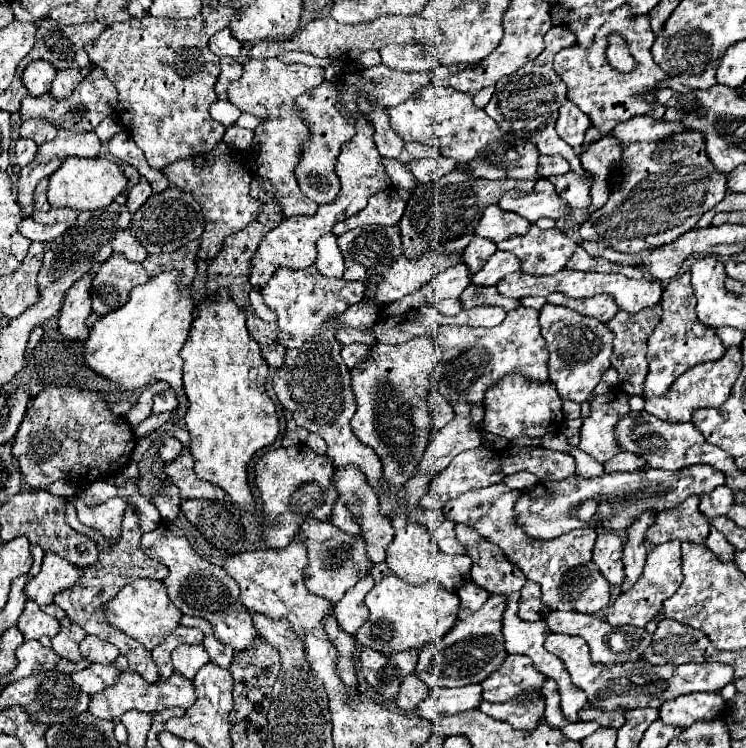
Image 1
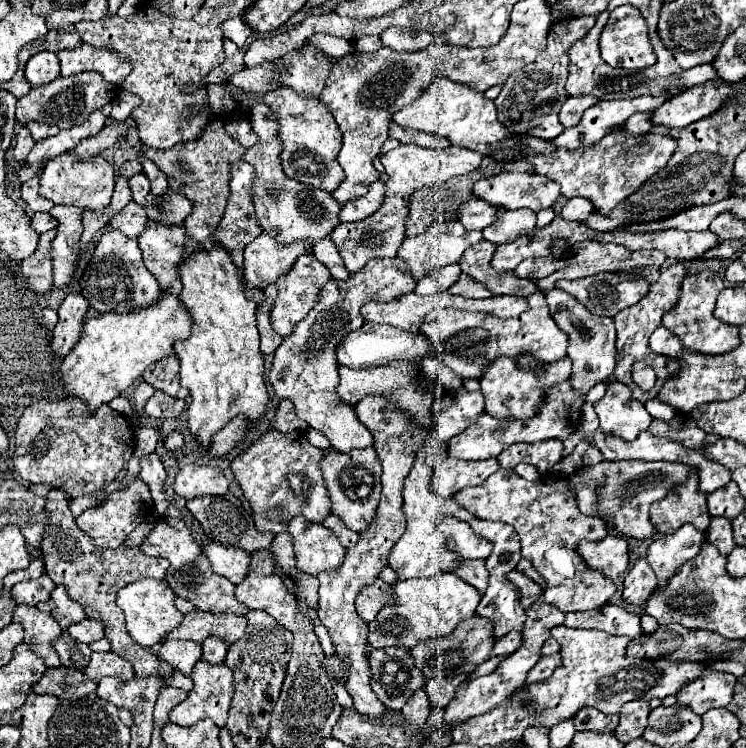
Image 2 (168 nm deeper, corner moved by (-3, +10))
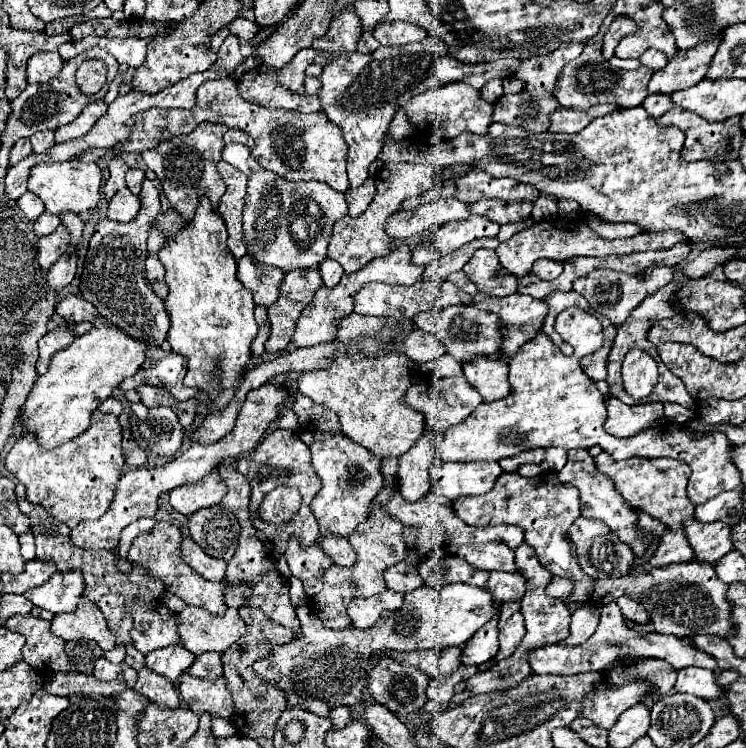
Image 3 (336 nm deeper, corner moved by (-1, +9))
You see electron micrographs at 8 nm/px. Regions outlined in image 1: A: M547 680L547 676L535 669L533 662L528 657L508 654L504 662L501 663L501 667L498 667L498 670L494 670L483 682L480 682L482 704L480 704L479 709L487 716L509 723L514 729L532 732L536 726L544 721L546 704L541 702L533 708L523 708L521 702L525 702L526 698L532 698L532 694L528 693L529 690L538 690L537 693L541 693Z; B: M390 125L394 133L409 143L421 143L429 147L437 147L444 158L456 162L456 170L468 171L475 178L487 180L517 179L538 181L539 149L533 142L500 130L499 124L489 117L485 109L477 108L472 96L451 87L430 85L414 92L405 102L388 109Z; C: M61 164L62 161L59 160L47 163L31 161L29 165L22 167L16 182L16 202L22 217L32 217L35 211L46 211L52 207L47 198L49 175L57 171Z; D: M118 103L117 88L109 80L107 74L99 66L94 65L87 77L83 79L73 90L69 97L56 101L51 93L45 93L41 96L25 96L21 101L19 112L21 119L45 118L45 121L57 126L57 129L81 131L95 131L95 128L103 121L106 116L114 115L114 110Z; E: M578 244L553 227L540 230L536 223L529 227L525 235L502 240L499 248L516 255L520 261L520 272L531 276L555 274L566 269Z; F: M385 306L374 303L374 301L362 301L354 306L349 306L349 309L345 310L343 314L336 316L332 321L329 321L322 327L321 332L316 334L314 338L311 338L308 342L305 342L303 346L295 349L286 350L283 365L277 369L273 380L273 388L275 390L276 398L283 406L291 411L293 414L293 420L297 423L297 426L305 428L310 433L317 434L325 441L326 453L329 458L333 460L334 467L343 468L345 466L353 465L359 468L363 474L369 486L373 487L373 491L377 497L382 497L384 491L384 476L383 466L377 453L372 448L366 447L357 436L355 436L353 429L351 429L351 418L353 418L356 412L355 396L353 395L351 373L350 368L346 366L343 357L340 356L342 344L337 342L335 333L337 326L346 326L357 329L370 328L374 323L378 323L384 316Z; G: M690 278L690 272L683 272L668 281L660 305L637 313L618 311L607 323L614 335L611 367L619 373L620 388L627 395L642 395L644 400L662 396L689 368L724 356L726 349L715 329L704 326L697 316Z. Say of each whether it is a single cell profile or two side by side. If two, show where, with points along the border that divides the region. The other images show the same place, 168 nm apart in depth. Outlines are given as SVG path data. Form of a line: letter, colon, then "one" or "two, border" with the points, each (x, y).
A: two, border (482, 701), (510, 702), (518, 700), (520, 702)
B: one
C: two, border (48, 176), (43, 177), (34, 187), (33, 204), (36, 210)
D: one
E: one
F: one
G: two, border (660, 304), (660, 319), (646, 342), (647, 372), (643, 380), (642, 394)

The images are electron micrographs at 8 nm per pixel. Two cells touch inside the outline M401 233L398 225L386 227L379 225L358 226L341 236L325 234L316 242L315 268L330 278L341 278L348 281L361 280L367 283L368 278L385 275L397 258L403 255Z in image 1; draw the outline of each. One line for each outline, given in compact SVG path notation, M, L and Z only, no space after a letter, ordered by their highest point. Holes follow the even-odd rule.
M379 225L358 226L337 238L339 250L344 258L343 279L348 281L361 280L367 283L368 278L385 275L397 258L403 255L401 233L398 225L386 227Z
M333 233L325 234L316 242L315 268L330 278L341 278L344 274L344 258L337 244L337 236Z

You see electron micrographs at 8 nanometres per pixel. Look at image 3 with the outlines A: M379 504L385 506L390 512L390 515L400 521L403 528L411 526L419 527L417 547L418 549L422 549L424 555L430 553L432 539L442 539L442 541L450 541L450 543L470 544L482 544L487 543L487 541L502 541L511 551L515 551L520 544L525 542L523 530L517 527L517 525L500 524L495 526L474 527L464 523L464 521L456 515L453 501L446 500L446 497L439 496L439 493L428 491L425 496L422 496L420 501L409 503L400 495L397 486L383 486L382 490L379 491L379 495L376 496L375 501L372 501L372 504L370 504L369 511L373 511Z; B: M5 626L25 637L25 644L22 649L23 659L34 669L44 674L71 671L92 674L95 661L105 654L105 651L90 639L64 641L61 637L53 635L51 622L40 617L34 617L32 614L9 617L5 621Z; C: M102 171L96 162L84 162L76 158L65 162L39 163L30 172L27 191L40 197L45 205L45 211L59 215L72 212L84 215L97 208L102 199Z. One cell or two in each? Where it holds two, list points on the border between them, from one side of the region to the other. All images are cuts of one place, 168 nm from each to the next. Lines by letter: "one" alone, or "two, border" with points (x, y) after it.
A: one
B: two, border (65, 641), (64, 652), (73, 670)
C: one

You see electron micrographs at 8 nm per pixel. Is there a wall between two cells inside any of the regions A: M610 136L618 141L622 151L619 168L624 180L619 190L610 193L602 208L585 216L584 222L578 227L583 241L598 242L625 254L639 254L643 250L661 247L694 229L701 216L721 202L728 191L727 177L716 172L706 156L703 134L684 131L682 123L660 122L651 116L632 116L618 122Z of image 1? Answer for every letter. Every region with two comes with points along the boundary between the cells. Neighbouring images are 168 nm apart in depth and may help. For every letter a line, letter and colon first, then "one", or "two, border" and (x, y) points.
A: two, border (684, 131), (673, 133), (670, 136), (651, 142), (630, 143), (622, 151)

